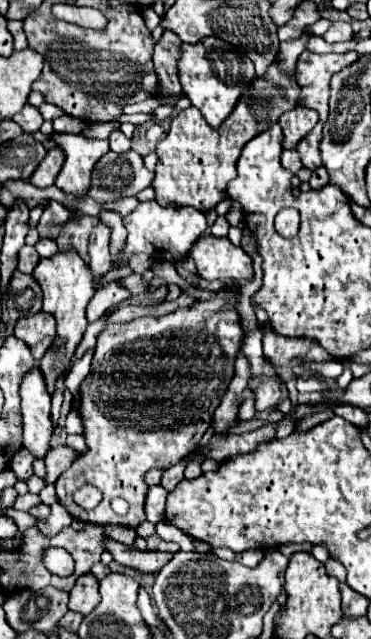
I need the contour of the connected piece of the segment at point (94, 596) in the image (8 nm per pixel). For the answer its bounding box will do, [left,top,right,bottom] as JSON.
[70,574,100,616]

